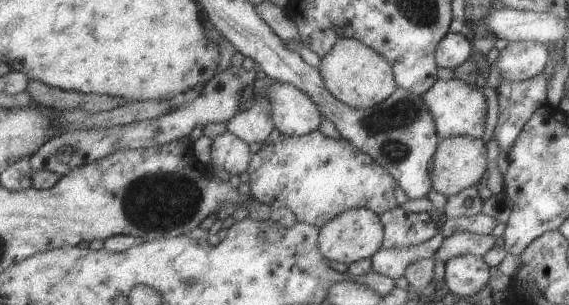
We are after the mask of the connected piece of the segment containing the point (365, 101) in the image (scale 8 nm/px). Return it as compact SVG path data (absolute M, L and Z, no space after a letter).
M353 38L338 41L328 56L319 65L320 73L326 81L326 87L332 95L348 106L370 108L383 104L398 89L395 70L386 57L383 57L372 47Z

